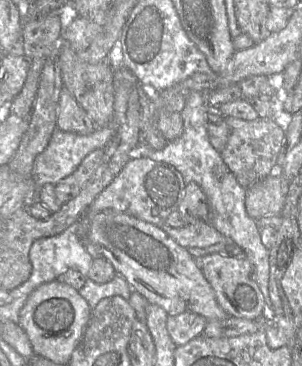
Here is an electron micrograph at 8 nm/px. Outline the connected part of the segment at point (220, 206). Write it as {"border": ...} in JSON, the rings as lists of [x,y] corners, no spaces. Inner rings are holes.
{"border":[[[191,91],[186,96],[186,103],[184,109],[180,112],[183,119],[183,133],[174,140],[167,143],[161,150],[155,150],[144,142],[140,142],[130,152],[131,159],[150,158],[158,162],[164,162],[174,166],[183,176],[185,184],[194,182],[200,186],[207,197],[210,207],[210,224],[221,234],[233,240],[240,246],[247,260],[251,263],[253,279],[260,288],[265,301],[265,311],[261,318],[263,321],[268,321],[274,317],[275,312],[269,295],[269,250],[263,245],[261,241],[260,229],[256,221],[251,218],[245,207],[245,199],[247,189],[242,187],[236,180],[235,176],[230,172],[229,168],[220,156],[220,153],[211,145],[207,132],[207,118],[210,110],[210,105],[207,102],[206,92]]]}

